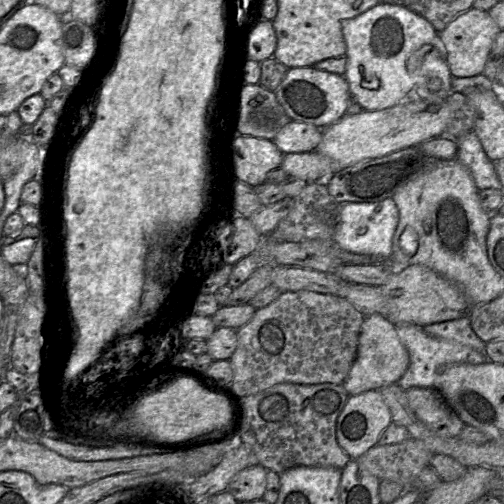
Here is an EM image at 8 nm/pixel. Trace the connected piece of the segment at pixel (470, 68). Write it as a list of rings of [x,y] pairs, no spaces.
[[[475,7],[456,16],[439,33],[447,52],[447,64],[453,77],[471,77],[483,72],[493,41],[500,28],[488,11]]]

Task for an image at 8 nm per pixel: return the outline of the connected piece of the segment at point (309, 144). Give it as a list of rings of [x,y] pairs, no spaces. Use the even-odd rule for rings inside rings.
[[[292,120],[274,138],[276,146],[284,153],[316,151],[323,136],[323,130],[312,124]]]

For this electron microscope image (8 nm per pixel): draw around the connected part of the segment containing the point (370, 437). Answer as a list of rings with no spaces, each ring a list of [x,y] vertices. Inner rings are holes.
[[[368,390],[354,396],[349,396],[337,418],[337,441],[351,459],[357,459],[378,444],[381,434],[391,422],[392,415],[390,409],[379,390]]]

